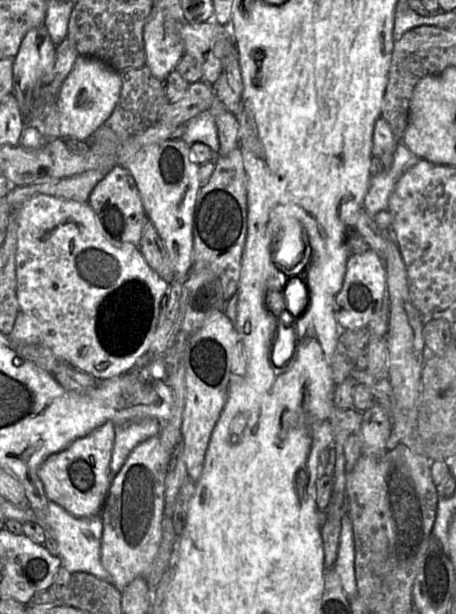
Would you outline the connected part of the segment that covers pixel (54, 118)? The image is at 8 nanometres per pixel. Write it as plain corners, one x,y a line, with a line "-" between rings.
65,38
55,48
55,78
50,85
41,88
41,97
35,100
25,125
35,127
48,140
56,137
88,140
112,114
121,87
119,71
98,59
79,56
74,43

